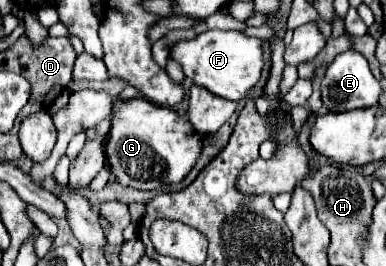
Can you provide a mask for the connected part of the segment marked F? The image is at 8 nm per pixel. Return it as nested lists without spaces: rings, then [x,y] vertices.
[[[208,30],[198,34],[192,40],[178,40],[168,46],[170,58],[176,60],[184,76],[216,96],[224,100],[240,100],[246,92],[258,82],[262,70],[262,48],[258,38],[244,36],[240,32],[224,32],[224,30]]]

